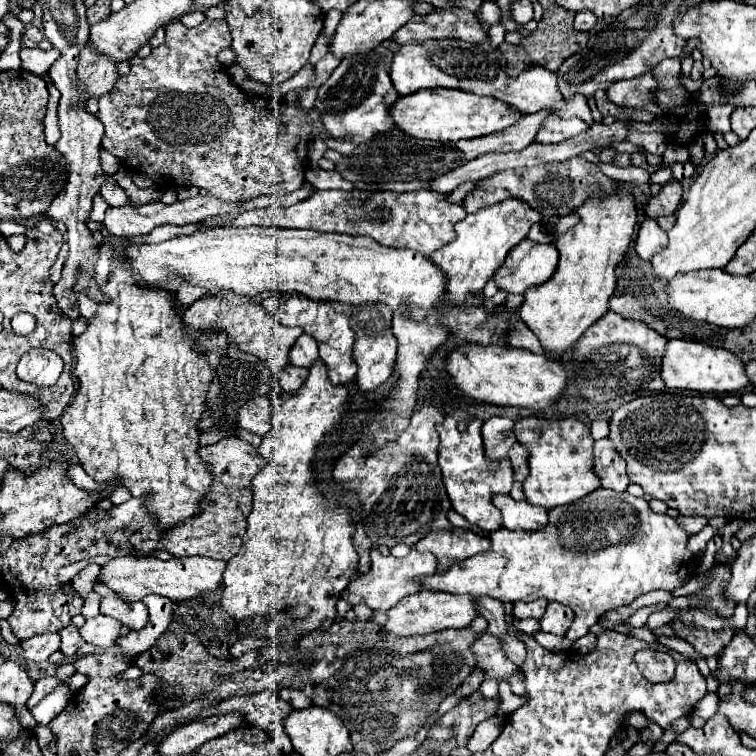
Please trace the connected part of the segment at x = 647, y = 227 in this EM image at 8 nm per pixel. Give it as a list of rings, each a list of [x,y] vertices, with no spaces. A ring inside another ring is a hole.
[[[645,220],[639,228],[637,252],[643,256],[651,256],[653,248],[657,252],[661,248],[661,244],[663,244],[663,230],[657,226],[655,220]]]

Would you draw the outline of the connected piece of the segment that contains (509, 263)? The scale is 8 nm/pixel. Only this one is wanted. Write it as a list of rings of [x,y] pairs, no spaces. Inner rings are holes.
[[[525,238],[507,254],[493,280],[499,290],[523,294],[529,286],[549,280],[557,268],[557,260],[559,254],[553,244],[537,244]]]

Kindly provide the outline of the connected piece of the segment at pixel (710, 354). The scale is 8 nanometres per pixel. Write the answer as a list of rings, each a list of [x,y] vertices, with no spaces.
[[[673,338],[665,346],[661,362],[661,378],[667,388],[695,390],[695,392],[739,392],[749,384],[749,378],[745,376],[745,366],[733,352],[681,338]]]

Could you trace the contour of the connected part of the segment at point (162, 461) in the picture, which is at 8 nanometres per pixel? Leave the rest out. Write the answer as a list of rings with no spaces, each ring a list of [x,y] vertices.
[[[115,258],[113,262],[115,270],[113,276],[109,278],[109,282],[101,288],[107,296],[109,296],[109,304],[99,304],[97,316],[93,320],[89,320],[89,328],[71,340],[73,344],[73,352],[75,352],[75,366],[73,366],[73,374],[79,380],[79,392],[75,394],[75,398],[71,400],[71,404],[65,408],[65,414],[61,416],[61,426],[63,426],[63,436],[65,440],[73,446],[79,464],[83,466],[83,470],[95,478],[95,482],[121,482],[123,488],[127,488],[131,492],[131,496],[145,496],[147,494],[147,510],[149,514],[157,520],[157,528],[159,532],[165,532],[177,524],[181,524],[185,518],[193,518],[201,512],[201,500],[211,492],[211,482],[213,482],[213,474],[211,468],[201,460],[199,456],[199,422],[201,416],[205,412],[205,400],[207,400],[207,390],[209,384],[213,380],[213,374],[221,362],[221,358],[227,354],[227,342],[225,342],[225,334],[203,334],[201,342],[189,342],[189,338],[185,338],[185,326],[181,326],[181,316],[177,314],[177,300],[173,298],[173,294],[163,292],[163,290],[147,290],[141,288],[137,284],[131,282],[123,282],[121,276],[129,276],[129,264],[123,258]]]

